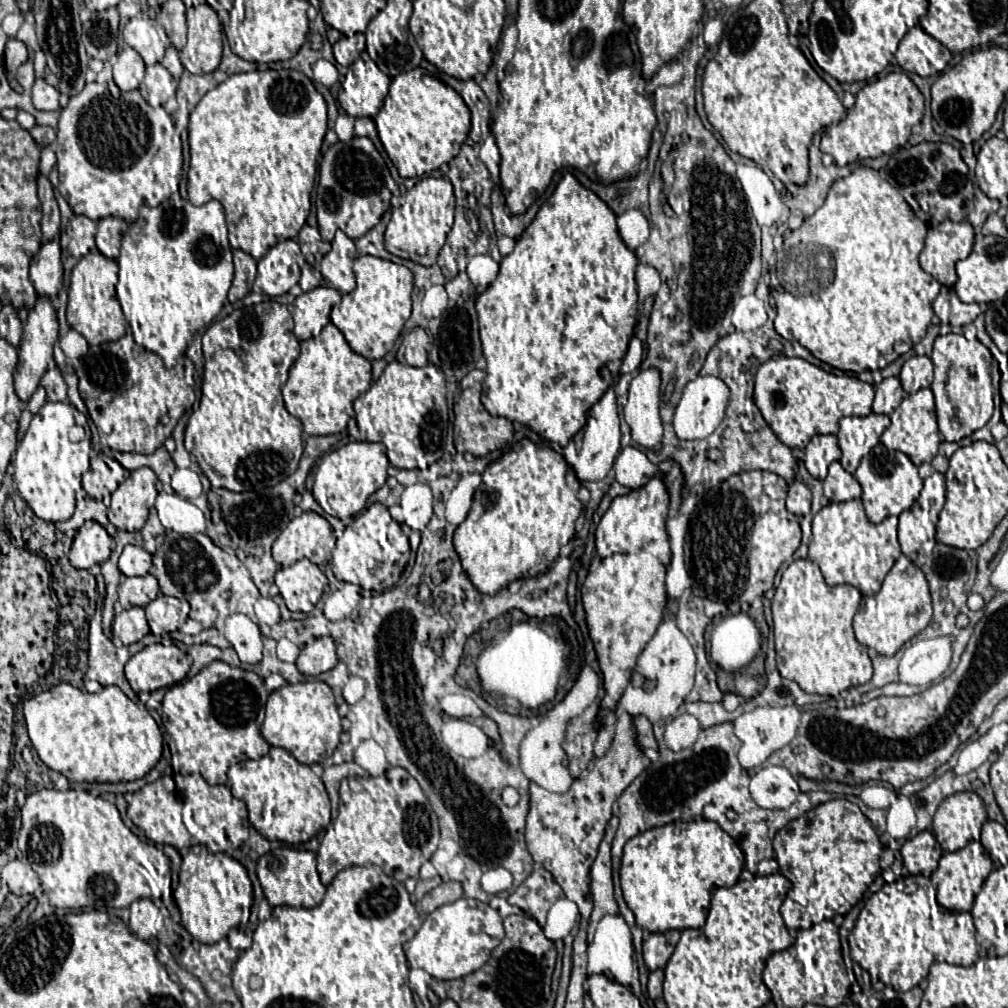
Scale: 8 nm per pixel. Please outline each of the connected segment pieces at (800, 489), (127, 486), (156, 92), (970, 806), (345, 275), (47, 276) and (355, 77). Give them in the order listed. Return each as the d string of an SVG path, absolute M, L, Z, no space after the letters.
M794 478L788 484L788 498L786 498L788 512L792 512L796 516L810 514L810 498L812 498L812 492L810 492L810 488L802 480Z
M138 468L112 492L112 504L108 508L108 520L118 530L138 532L146 518L148 510L154 506L156 474L150 468Z
M160 63L146 67L145 78L139 86L142 97L153 107L164 106L176 94L178 82Z
M956 792L938 806L934 814L934 836L942 850L954 852L970 840L980 840L980 828L986 820L986 804L976 792Z
M338 230L332 240L332 250L322 258L320 263L321 286L334 288L340 294L352 292L356 288L356 278L352 270L354 260L356 260L354 242L342 230Z
M48 240L40 246L30 262L30 276L38 296L54 298L62 288L62 260L58 240Z
M364 52L345 75L340 84L340 106L350 116L376 116L388 94L390 78Z

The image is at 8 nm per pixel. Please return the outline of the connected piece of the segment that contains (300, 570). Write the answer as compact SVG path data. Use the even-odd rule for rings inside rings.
M302 558L296 564L276 572L276 586L292 612L310 612L322 596L326 584L328 578L324 572L308 558Z

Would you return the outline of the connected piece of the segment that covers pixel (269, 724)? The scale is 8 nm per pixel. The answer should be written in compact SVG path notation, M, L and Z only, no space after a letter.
M314 680L286 684L274 690L266 702L266 718L260 726L260 732L270 746L286 748L302 764L324 762L336 750L342 734L332 688L326 682Z

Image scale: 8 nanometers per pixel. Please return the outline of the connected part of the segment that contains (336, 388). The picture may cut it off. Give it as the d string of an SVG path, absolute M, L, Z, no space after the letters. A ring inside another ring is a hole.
M328 324L320 336L300 342L300 356L290 368L282 394L286 410L302 422L306 434L326 436L338 434L346 428L348 420L354 416L352 402L370 388L370 382L370 362L364 356L354 354L346 344L342 332L334 324Z

